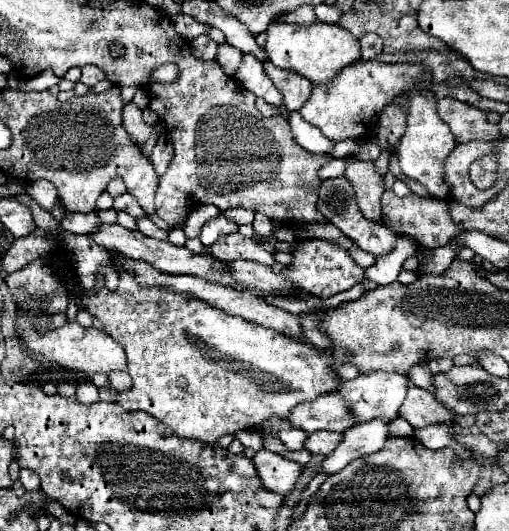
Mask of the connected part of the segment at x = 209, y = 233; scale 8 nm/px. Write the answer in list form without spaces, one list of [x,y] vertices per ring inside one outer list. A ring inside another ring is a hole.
[[[217,216],[217,218],[209,220],[209,222],[203,226],[199,238],[201,238],[203,246],[211,246],[211,244],[217,242],[217,238],[227,236],[227,234],[233,234],[233,232],[237,232],[237,230],[239,230],[239,226],[227,222],[227,218],[223,218],[223,216]]]

